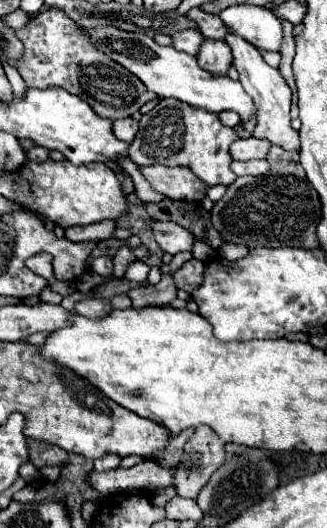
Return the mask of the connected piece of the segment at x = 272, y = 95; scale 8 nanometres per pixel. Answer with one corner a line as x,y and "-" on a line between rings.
228,28
228,34
226,34
226,42
228,42
228,46
232,48
232,54
234,54
234,66
236,66
236,70
240,72
240,82
242,82
244,90
254,98
254,102
258,104
258,110
260,110
260,112
258,112
258,124
256,124
252,136
254,136
254,138
266,138
266,140
270,140
272,144
278,144
278,146
282,146
282,148
286,148
286,150
300,150
298,132
290,126
290,102
292,102
292,90
290,90
290,86
286,84
286,80
282,78
280,70
268,66
268,64
264,62
262,54
260,54
260,50
254,48
254,44
250,44
248,40
242,40
242,36
238,36
236,32
230,32
230,28

